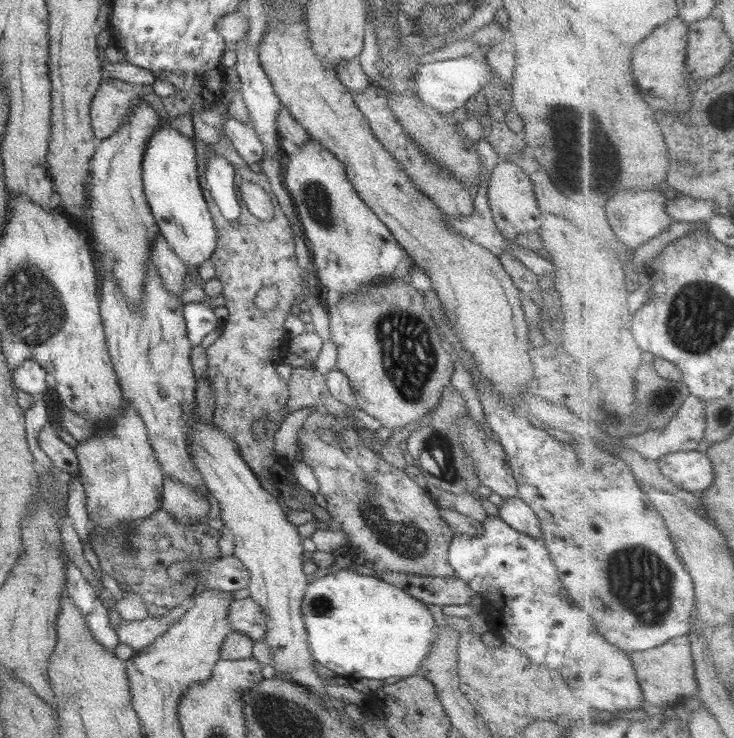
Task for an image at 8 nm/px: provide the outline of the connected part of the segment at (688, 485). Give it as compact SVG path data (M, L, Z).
M673 452L659 459L663 473L690 492L704 493L717 479L717 469L708 453Z

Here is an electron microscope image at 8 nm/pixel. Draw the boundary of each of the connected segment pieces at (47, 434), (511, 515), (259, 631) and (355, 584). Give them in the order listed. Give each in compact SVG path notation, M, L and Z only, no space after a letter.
M49 422L38 433L39 447L52 460L58 471L72 473L79 472L75 448L64 443L58 434L54 432Z
M506 497L499 508L499 517L505 520L514 530L541 538L541 526L538 515L530 509L520 497Z
M250 596L233 601L229 606L229 619L234 631L243 632L253 641L262 641L265 637L264 611Z
M347 568L319 577L307 585L301 615L308 646L316 663L348 680L372 678L384 681L386 678L405 679L418 675L420 665L429 662L432 645L441 628L434 621L428 607L402 588L377 576L360 575Z

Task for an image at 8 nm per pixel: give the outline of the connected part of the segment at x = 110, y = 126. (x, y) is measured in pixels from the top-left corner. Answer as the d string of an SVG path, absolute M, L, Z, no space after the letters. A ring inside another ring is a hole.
M104 79L91 100L91 125L97 140L112 136L137 105L142 85L135 85L120 79Z

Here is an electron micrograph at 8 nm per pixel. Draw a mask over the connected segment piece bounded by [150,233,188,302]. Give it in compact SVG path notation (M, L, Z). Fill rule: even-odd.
M161 233L152 242L150 259L156 267L156 272L160 274L166 290L181 302L184 280L188 276L187 264L182 263L182 260L174 254L172 248L168 246L166 238Z

